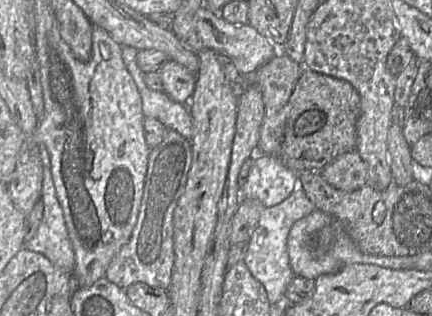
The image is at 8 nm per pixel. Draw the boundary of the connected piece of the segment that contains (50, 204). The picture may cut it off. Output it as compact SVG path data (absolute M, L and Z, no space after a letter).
M40 146L40 157L43 164L43 217L35 236L24 244L24 248L43 254L63 271L74 273L75 255L63 210L56 196L50 155L45 146Z

